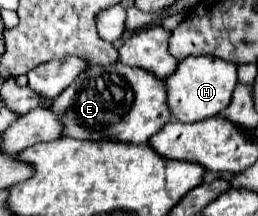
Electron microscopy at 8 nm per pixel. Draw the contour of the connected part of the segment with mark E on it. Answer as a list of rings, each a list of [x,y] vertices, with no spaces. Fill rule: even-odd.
[[[120,61],[112,65],[92,65],[54,101],[52,111],[62,115],[66,133],[74,139],[116,139],[128,143],[146,143],[166,123],[172,113],[168,107],[166,83],[154,73],[130,67]]]

